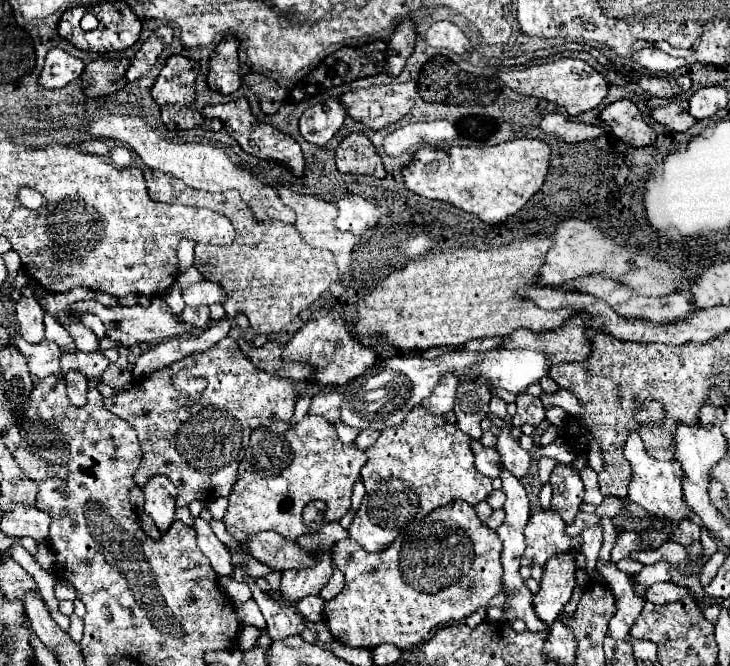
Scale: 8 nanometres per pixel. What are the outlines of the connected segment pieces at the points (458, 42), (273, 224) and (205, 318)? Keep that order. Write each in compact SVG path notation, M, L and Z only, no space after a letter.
M435 22L425 34L425 42L429 46L449 48L455 54L465 54L471 46L469 38L453 22Z
M145 172L147 190L151 200L185 204L195 208L215 210L231 220L235 226L235 240L229 246L197 244L195 246L195 268L205 276L205 280L217 282L225 288L227 298L223 308L229 316L243 312L255 334L275 334L285 328L303 308L315 302L331 282L339 280L339 270L335 266L333 254L327 250L317 250L303 244L299 232L293 224L279 222L275 218L255 220L255 212L243 204L243 198L235 190L227 192L205 192L185 186L171 174Z
M201 304L201 306L185 306L179 320L187 322L187 324L191 324L195 328L207 328L211 324L209 306L205 306L205 304Z

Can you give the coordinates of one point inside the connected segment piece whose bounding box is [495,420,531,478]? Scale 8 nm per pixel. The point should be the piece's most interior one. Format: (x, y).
(515, 459)

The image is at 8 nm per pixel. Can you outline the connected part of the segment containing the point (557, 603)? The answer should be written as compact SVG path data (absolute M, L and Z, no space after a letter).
M573 552L555 554L543 566L543 580L539 584L541 590L539 594L535 594L533 604L537 616L547 626L551 626L559 618L563 606L571 600L575 588L575 572L577 566Z

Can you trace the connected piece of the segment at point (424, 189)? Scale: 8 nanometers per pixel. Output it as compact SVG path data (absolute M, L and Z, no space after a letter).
M517 138L485 148L425 146L419 148L411 164L403 168L403 178L405 186L419 196L451 202L487 224L499 224L521 210L529 198L539 192L549 172L549 156L551 146L537 138Z

